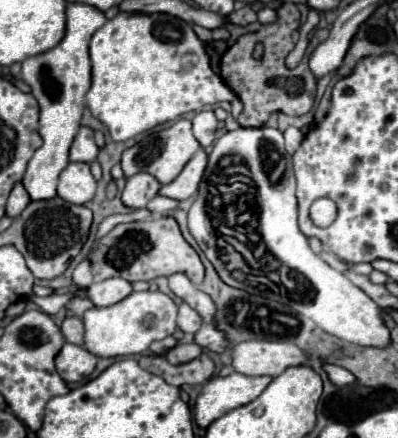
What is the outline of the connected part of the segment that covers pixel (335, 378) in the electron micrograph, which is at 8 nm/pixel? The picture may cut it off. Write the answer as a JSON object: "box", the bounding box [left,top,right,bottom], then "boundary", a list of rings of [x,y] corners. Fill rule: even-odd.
{"box":[322,362,356,386],"boundary":[[[324,362],[322,368],[326,370],[330,382],[336,384],[336,386],[350,386],[350,384],[356,382],[356,376],[354,376],[350,370],[346,370],[346,368],[338,366],[338,364],[328,364],[328,362]]]}

